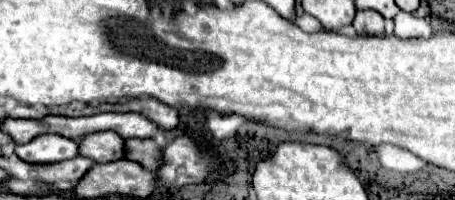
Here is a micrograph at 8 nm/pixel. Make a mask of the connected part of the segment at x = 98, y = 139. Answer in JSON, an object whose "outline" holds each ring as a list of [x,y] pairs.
{"outline":[[[97,132],[89,138],[81,138],[79,154],[93,158],[95,162],[115,162],[125,158],[125,140],[117,132]]]}

